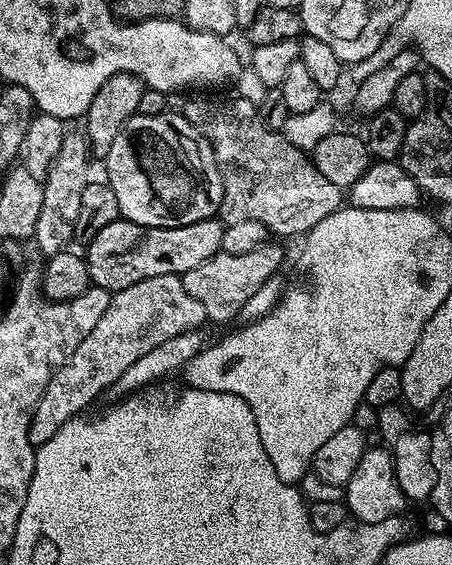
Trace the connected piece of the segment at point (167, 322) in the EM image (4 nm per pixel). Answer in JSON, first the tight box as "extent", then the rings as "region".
{"extent":[30,275,206,448],"region":[[[179,275],[146,277],[146,281],[138,281],[138,285],[112,292],[110,305],[106,305],[106,313],[102,313],[98,325],[90,329],[86,341],[74,349],[66,365],[58,368],[50,385],[46,385],[32,414],[30,441],[33,448],[43,446],[66,421],[84,413],[100,394],[103,396],[108,387],[122,377],[122,373],[126,373],[126,369],[130,369],[130,365],[134,365],[134,361],[138,361],[138,357],[170,341],[170,337],[178,337],[178,333],[203,328],[205,323],[206,309],[186,293],[186,285]]]}

